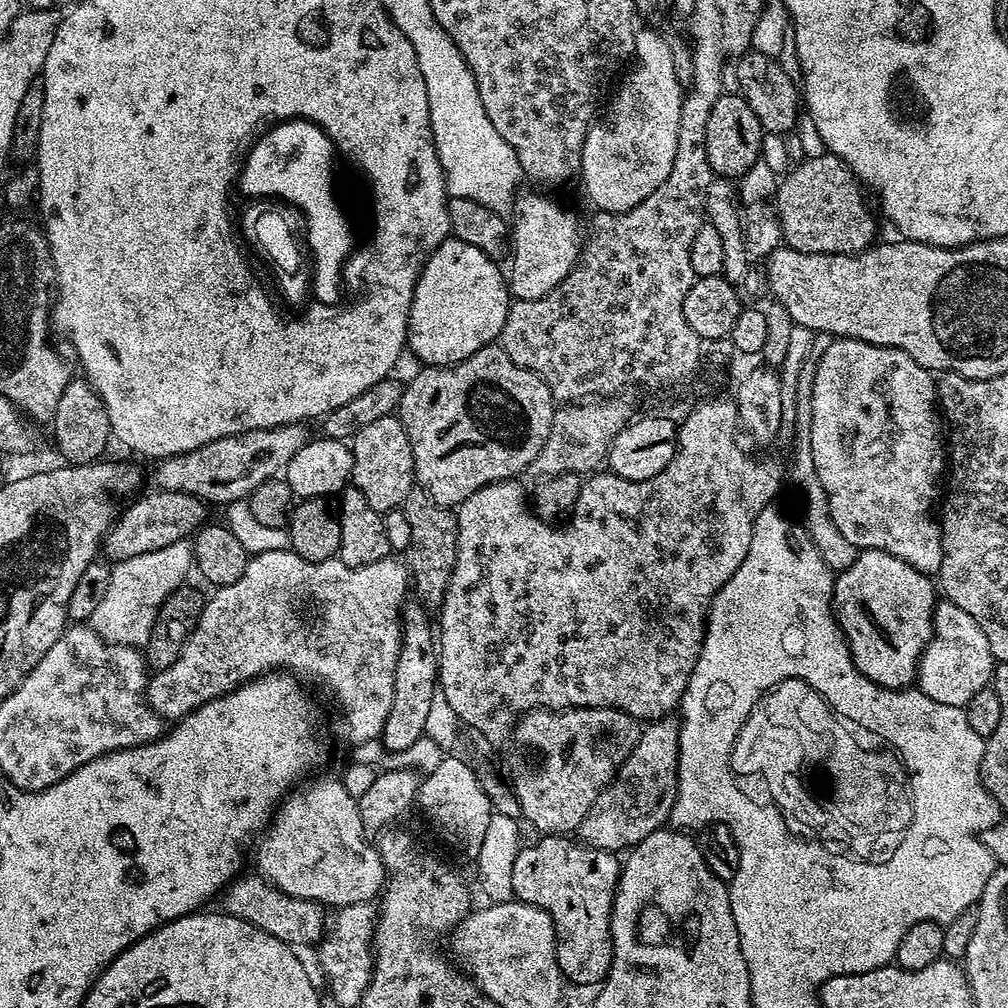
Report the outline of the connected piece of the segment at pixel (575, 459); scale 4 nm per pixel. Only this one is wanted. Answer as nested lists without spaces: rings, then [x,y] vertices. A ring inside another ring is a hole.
[[[588,398],[583,402],[568,402],[557,407],[550,434],[532,464],[531,475],[547,478],[563,472],[595,473],[607,461],[612,439],[634,416],[626,401],[616,399],[620,398]]]

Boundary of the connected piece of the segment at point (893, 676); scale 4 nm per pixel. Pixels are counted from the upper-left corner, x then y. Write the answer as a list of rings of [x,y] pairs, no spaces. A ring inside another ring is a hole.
[[[870,548],[857,555],[854,566],[835,577],[832,603],[840,631],[852,651],[852,661],[860,673],[883,688],[907,689],[911,685],[908,683],[916,680],[916,670],[920,666],[924,647],[932,641],[932,615],[938,603],[938,588],[933,577],[919,572],[888,552]]]

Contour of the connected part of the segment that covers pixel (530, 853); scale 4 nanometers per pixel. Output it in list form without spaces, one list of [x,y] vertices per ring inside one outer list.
[[[544,834],[537,844],[521,847],[514,859],[513,897],[521,904],[533,904],[546,910],[556,931],[556,961],[560,974],[569,985],[599,985],[612,969],[612,900],[620,883],[621,861],[613,853],[591,848],[564,834]]]

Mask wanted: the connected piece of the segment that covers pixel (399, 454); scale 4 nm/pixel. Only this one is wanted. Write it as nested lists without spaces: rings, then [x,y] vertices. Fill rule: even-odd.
[[[395,415],[378,418],[378,422],[370,422],[350,441],[352,449],[352,479],[355,491],[366,498],[368,507],[378,513],[389,512],[392,508],[401,507],[407,492],[414,485],[414,469],[410,438],[400,425]]]

